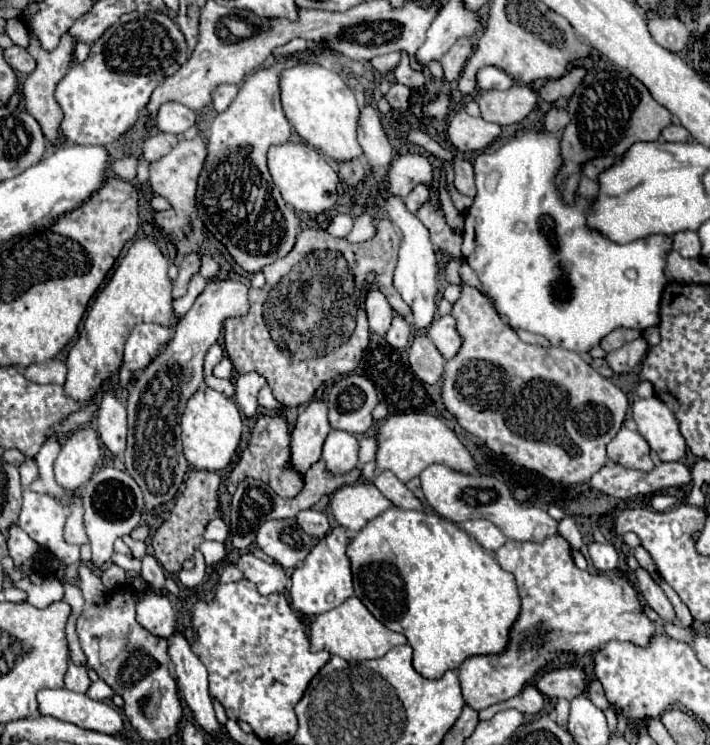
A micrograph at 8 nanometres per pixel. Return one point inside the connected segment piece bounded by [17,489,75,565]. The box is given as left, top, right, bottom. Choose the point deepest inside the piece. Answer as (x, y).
(42, 518)

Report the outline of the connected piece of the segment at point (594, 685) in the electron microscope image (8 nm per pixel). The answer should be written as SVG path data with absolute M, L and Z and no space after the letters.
M591 679L589 687L587 687L587 697L591 699L591 703L595 703L595 707L599 709L607 709L609 707L609 701L605 699L605 693L603 693L603 687L597 679Z

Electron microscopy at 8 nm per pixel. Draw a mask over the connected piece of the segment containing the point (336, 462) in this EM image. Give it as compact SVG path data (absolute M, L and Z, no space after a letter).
M331 431L323 445L323 461L331 473L343 475L357 467L357 451L359 443L353 433Z

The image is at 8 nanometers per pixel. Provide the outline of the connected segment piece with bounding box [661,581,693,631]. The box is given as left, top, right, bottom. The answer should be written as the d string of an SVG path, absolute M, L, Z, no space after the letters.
M661 581L661 589L665 591L665 595L669 597L669 601L673 603L673 607L675 607L675 613L677 613L677 619L679 619L679 623L685 627L685 629L689 629L691 631L691 627L693 627L693 617L691 617L691 613L689 613L689 609L685 607L685 603L679 599L679 595L665 583L665 581Z

